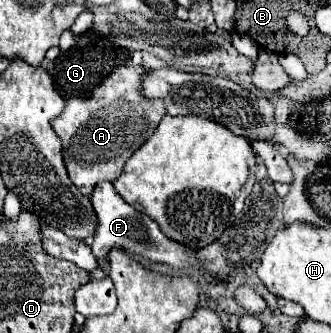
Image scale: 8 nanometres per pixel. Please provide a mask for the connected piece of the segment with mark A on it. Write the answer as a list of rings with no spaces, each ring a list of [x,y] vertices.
[[[118,66],[92,90],[90,96],[68,98],[64,112],[52,120],[52,128],[62,140],[68,176],[86,198],[92,196],[98,182],[112,182],[122,174],[126,160],[156,132],[162,116],[166,114],[164,100],[142,96],[144,72],[148,72],[144,66]]]

